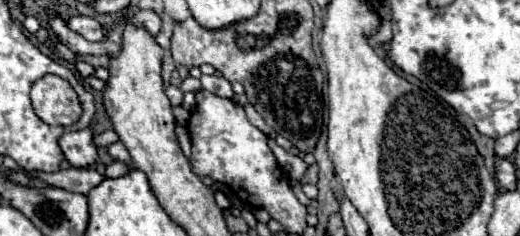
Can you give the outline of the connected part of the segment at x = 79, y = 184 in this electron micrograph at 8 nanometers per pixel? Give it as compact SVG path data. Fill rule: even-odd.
M61 168L57 172L25 172L31 174L31 178L39 178L39 182L49 184L49 186L57 186L57 188L65 188L69 192L79 192L79 194L87 194L93 186L97 186L103 176L93 170L93 168Z

